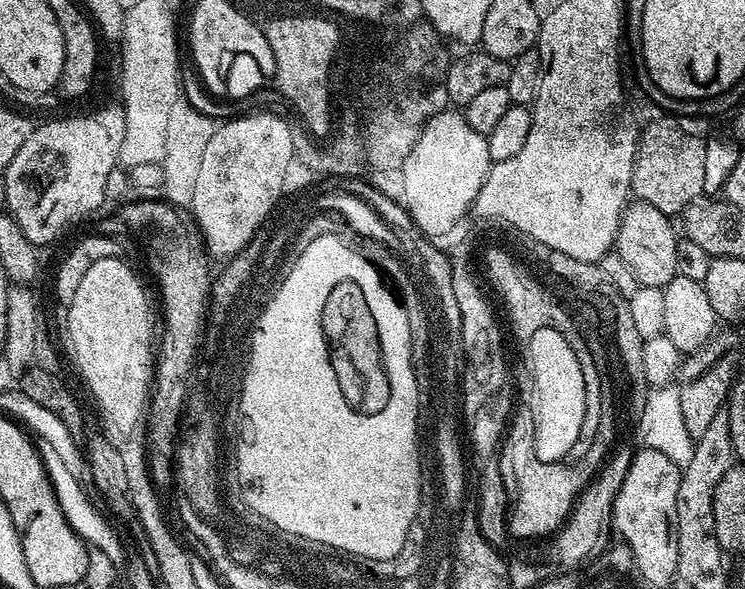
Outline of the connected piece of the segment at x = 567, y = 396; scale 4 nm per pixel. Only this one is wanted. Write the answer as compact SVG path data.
M553 328L538 330L530 338L528 346L529 360L535 361L530 367L536 386L536 441L533 442L533 453L535 459L547 466L556 466L569 455L571 448L579 440L580 427L590 404L586 368L577 349L568 344L566 338L562 338L562 334L558 334L558 330Z

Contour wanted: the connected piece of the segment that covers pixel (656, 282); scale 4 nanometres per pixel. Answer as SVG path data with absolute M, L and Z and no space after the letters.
M632 202L620 215L614 251L634 274L639 287L665 288L677 275L674 251L677 239L677 225L666 214L662 214L662 210L654 210L654 206L643 202Z

